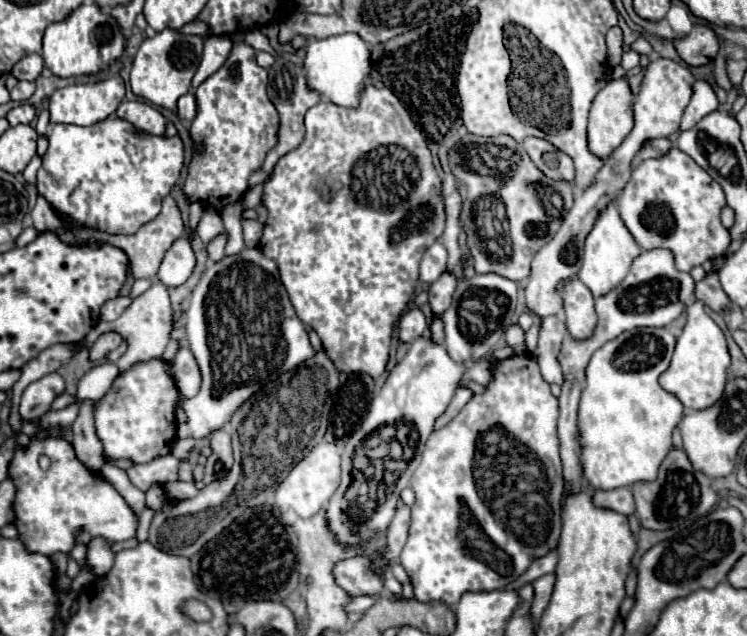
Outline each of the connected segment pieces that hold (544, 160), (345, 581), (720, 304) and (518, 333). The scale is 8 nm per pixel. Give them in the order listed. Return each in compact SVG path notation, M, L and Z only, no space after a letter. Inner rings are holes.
M525 138L523 148L549 180L575 180L575 166L571 164L571 158L549 142L543 142L541 138Z
M387 546L379 548L375 556L355 556L355 558L339 560L333 566L333 578L335 578L337 586L343 588L349 598L357 598L357 596L379 598L385 592L385 576L383 574L391 568L391 562L395 562L395 560L389 560L385 554L387 554Z
M709 272L701 282L697 282L695 286L695 296L699 300L703 300L705 306L709 306L715 312L723 312L723 310L731 310L731 300L727 298L727 294L723 292L719 278L715 272Z
M509 326L509 328L505 330L505 340L507 340L507 346L511 346L517 356L521 356L521 354L527 352L525 332L523 332L519 326Z

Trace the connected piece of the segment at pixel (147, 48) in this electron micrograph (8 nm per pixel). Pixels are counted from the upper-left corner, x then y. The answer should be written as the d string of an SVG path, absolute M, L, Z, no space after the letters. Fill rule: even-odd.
M163 30L153 38L147 38L133 60L131 70L131 90L135 96L145 98L151 104L177 112L177 100L189 92L191 78L201 62L203 54L203 38L199 36L185 36L177 30ZM197 62L197 64L195 64Z

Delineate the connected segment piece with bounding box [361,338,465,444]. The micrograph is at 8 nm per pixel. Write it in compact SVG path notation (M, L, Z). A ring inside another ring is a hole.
M417 338L411 344L411 350L407 352L407 356L391 370L379 396L373 398L371 410L363 420L361 430L395 424L399 418L405 418L407 422L413 422L417 426L421 444L425 444L427 436L433 432L435 420L447 410L459 386L463 370L465 366L459 366L457 362L453 362L443 344L437 344L433 338Z

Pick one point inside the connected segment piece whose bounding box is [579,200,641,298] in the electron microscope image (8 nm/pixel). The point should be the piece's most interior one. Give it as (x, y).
(609, 249)

